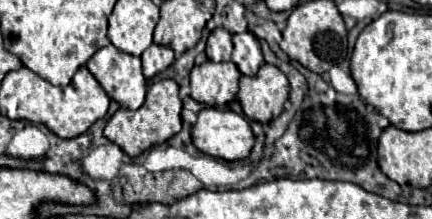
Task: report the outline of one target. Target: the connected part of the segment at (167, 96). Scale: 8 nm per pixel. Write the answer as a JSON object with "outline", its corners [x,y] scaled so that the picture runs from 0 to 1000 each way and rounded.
{"outline":[[[382,356],[359,374],[345,420],[340,457],[322,502],[299,502],[299,493],[275,493],[248,557],[238,612],[266,648],[285,694],[294,694],[303,721],[322,712],[326,694],[368,667],[387,648],[396,621],[405,621],[419,594],[419,447],[414,447],[414,393],[405,365]]]}

